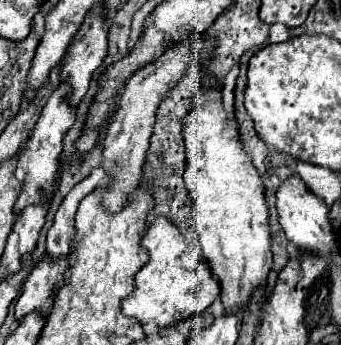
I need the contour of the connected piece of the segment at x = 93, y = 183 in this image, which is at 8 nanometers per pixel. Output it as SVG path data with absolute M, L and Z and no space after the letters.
M93 168L91 174L81 180L79 184L73 186L73 190L65 196L63 204L59 206L57 214L55 214L55 222L47 232L47 256L61 256L61 254L69 254L71 250L71 240L73 240L73 230L75 230L75 214L77 214L77 206L81 204L81 200L91 194L91 190L95 190L103 180L105 180L105 170L101 168Z

